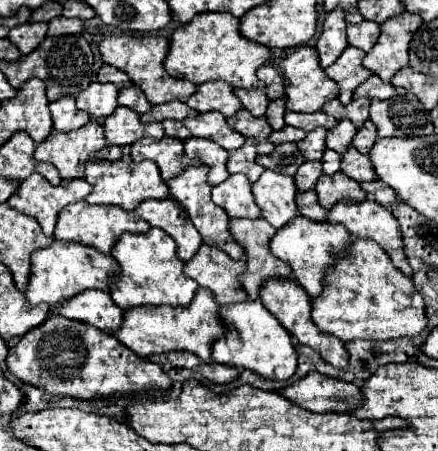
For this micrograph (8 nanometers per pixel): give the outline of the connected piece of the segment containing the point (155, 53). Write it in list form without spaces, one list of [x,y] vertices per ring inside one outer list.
[[[109,35],[101,41],[99,53],[103,57],[103,63],[113,65],[129,75],[129,79],[141,87],[141,91],[147,95],[147,101],[151,105],[167,103],[167,101],[185,101],[197,91],[197,85],[185,79],[175,79],[165,73],[163,69],[163,59],[169,49],[169,41],[165,37],[155,37],[155,35]]]

